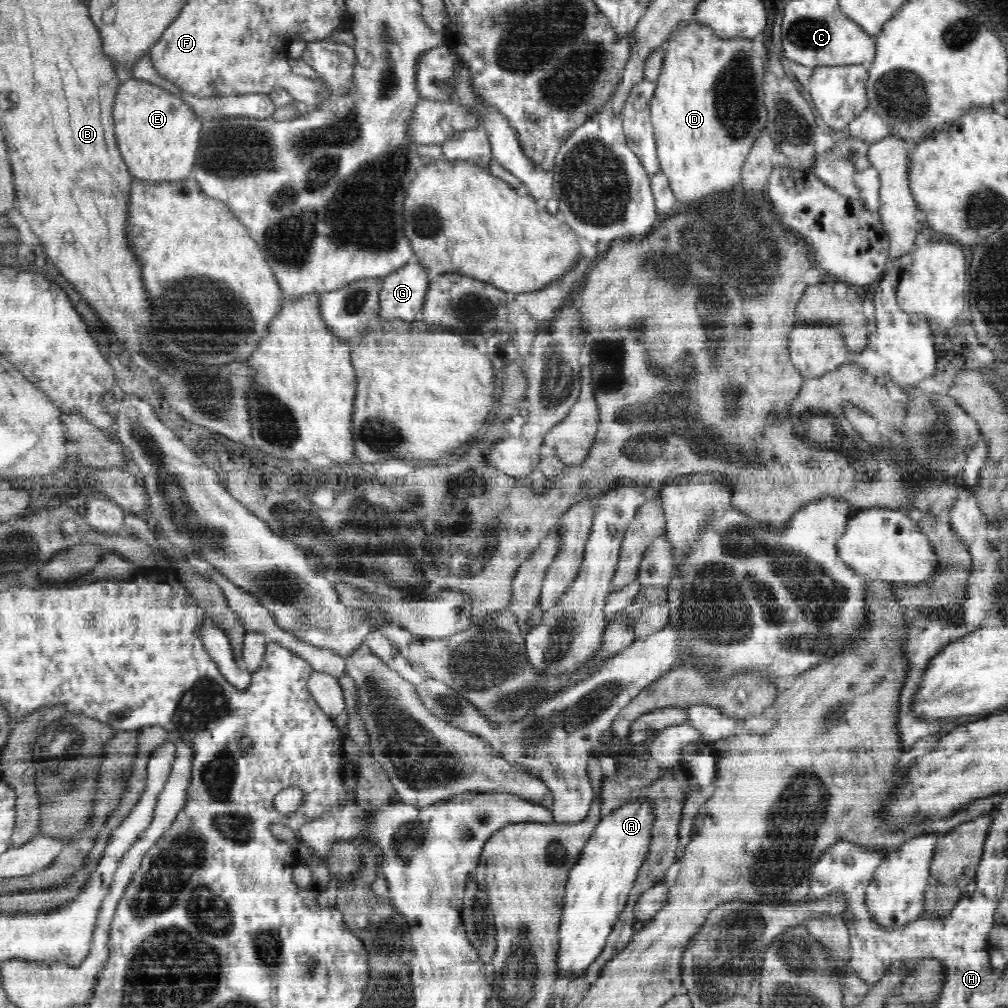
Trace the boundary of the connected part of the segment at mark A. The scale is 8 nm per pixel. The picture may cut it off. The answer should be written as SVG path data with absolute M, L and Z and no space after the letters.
M636 799L628 800L596 825L581 858L570 870L565 887L556 952L558 976L570 980L580 977L602 952L647 858L652 843L652 818L652 803L648 799Z

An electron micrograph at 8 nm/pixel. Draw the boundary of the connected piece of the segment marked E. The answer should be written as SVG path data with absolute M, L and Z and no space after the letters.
M126 78L117 90L113 121L117 147L133 178L164 182L191 176L203 121L180 96L146 80Z

